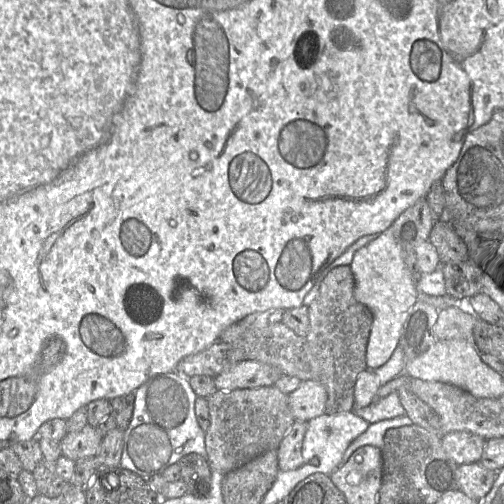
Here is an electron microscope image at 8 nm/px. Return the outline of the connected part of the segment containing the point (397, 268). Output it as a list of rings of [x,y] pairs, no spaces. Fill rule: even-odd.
[[[391,226],[355,253],[350,269],[354,276],[355,298],[373,315],[366,349],[366,365],[367,369],[375,370],[386,363],[397,347],[403,323],[418,299],[418,292]]]

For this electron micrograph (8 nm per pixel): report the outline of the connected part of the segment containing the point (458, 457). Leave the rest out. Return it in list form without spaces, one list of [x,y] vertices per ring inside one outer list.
[[[454,431],[441,437],[446,453],[456,465],[479,462],[486,443],[480,436],[466,431]]]

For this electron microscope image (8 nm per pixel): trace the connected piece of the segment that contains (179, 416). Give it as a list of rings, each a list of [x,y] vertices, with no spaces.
[[[177,370],[151,377],[134,391],[134,410],[129,426],[124,432],[124,445],[120,466],[131,470],[143,478],[161,475],[172,464],[190,453],[201,455],[207,460],[205,431],[199,426],[195,415],[197,395],[191,388],[188,378]]]

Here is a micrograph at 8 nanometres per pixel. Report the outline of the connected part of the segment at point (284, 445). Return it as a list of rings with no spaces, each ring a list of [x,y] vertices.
[[[295,420],[284,436],[278,449],[278,469],[289,471],[300,467],[303,463],[302,444],[307,430],[307,423]]]

